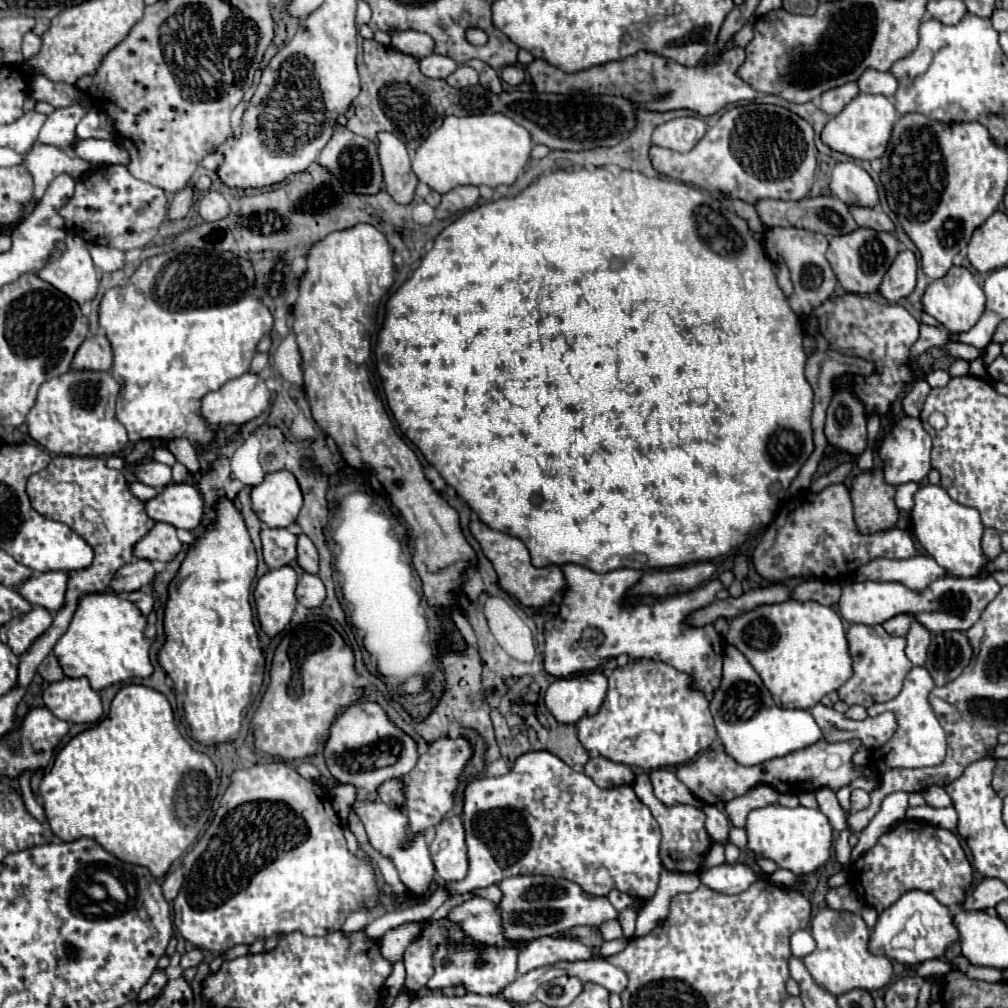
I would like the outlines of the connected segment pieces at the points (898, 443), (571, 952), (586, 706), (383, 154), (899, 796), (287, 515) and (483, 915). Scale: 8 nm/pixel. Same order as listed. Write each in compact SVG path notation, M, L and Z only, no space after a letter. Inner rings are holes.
M905 417L901 419L895 429L885 437L879 455L885 463L885 481L889 481L891 485L903 485L903 483L921 483L923 479L927 479L931 467L931 449L933 449L933 441L929 437L929 433L923 429L919 419L913 417Z
M541 937L537 941L527 943L525 949L519 951L519 973L529 973L537 967L555 965L561 961L577 963L577 961L591 961L595 953L591 947L575 941L571 937Z
M591 671L553 681L547 689L545 705L559 723L577 723L599 711L605 693L607 677L599 671Z
M379 133L377 151L387 193L399 205L409 205L415 195L417 177L411 171L411 161L405 145L397 137L393 137L393 133Z
M897 791L897 793L891 793L883 803L881 803L881 811L873 817L873 821L859 833L859 843L853 847L851 855L853 859L857 859L861 853L869 851L877 837L881 837L881 833L889 831L891 827L895 827L897 823L901 823L905 819L905 811L909 809L909 803L907 803L909 795L905 791Z
M275 471L253 487L251 503L253 511L267 527L287 527L297 519L303 495L293 473Z
M473 897L453 907L445 919L461 927L461 931L475 941L487 945L507 945L501 935L501 917L497 913L497 903Z

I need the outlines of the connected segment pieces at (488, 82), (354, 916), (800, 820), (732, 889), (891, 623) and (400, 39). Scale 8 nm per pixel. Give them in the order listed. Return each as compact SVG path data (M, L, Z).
M471 59L471 61L467 61L465 65L473 67L473 69L479 73L479 81L481 81L483 87L491 89L493 93L501 93L501 91L503 91L503 87L501 87L501 79L499 79L499 75L497 75L495 69L491 69L489 65L485 65L485 63L479 61L479 59Z
M361 907L361 909L353 911L353 913L347 917L347 921L345 921L345 925L343 925L343 931L345 931L345 933L353 933L353 931L365 927L365 925L367 925L367 913L365 913L363 907Z
M767 805L761 809L755 809L747 817L747 847L765 859L775 861L781 869L787 869L795 875L809 875L823 867L831 859L831 847L833 847L833 829L829 825L827 815L823 815L819 809L807 809L807 807L781 807L781 805Z
M737 863L737 865L719 865L719 867L711 867L707 871L703 871L701 875L701 883L707 885L709 889L717 891L717 893L725 893L725 895L737 895L743 893L745 889L749 889L749 885L757 879L757 875Z
M901 615L901 617L893 617L889 621L883 623L885 631L889 635L895 635L895 637L905 637L907 631L909 631L909 625L911 625L911 617L909 615Z
M397 31L393 33L391 45L407 55L413 55L417 59L423 59L433 53L433 39L427 33L419 31Z

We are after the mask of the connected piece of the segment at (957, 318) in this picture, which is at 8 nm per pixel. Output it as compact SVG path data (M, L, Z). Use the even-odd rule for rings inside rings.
M953 267L949 273L937 281L931 281L923 295L923 309L933 315L947 331L951 333L965 333L969 331L979 317L985 313L985 293L979 281L969 273L965 267Z

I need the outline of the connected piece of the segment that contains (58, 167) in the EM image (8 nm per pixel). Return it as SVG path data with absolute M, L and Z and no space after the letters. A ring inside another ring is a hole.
M33 145L33 149L25 155L25 165L33 177L33 201L39 201L47 189L47 185L61 173L69 173L73 179L81 179L87 175L93 165L69 155L53 145Z

